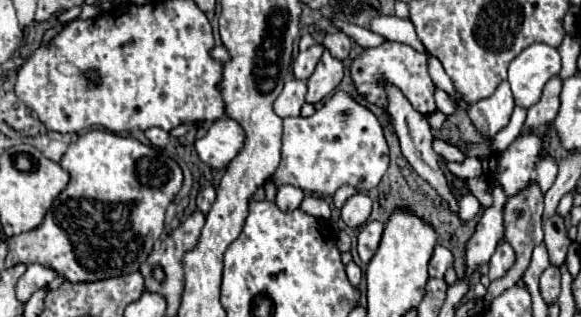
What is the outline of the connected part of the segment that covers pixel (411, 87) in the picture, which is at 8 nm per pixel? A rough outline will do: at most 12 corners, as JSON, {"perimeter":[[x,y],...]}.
{"perimeter":[[384,41],[352,61],[350,77],[386,111],[378,79],[426,117],[436,111],[428,51]]}

